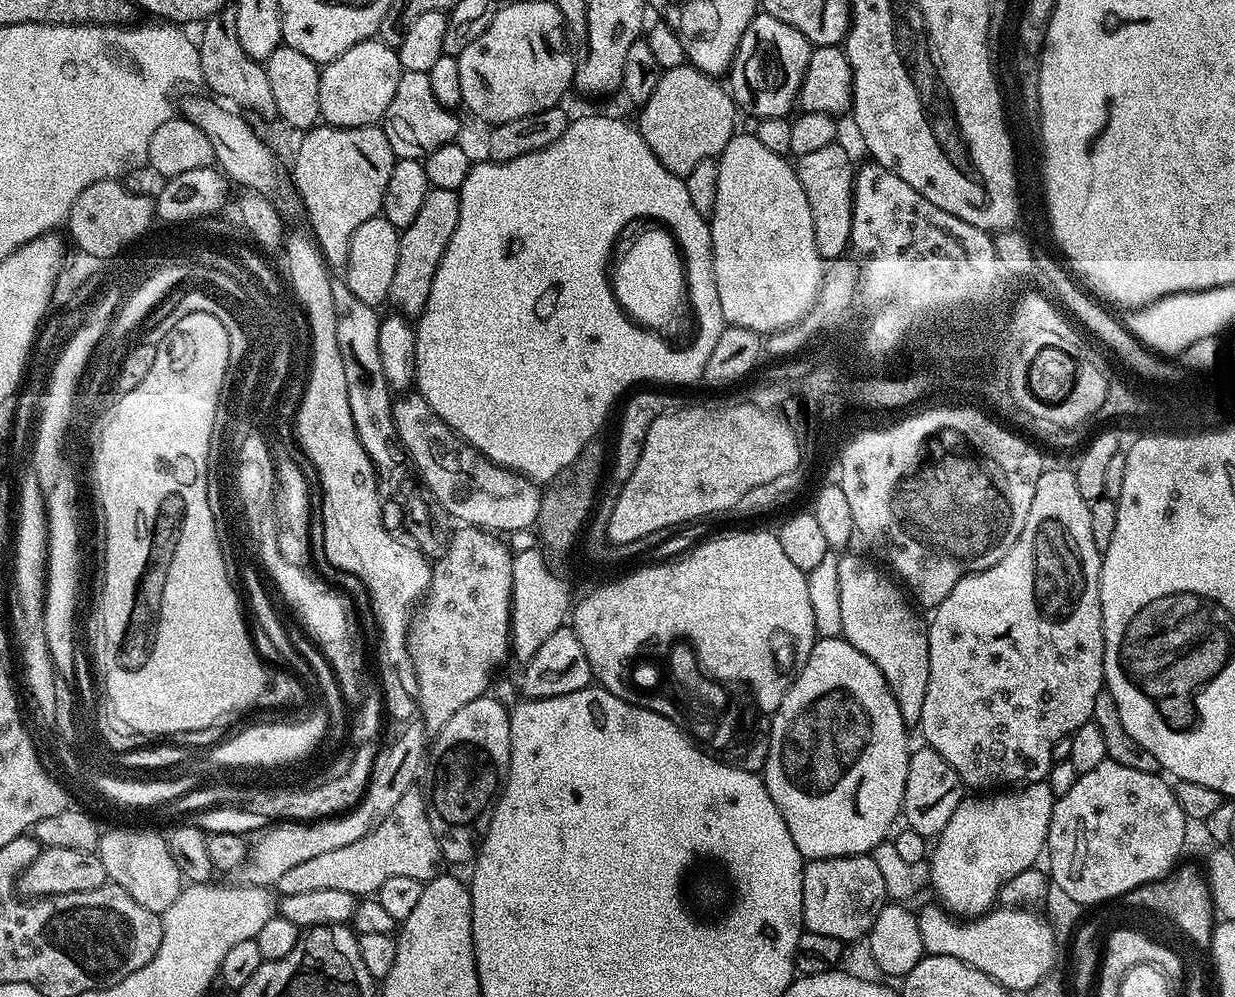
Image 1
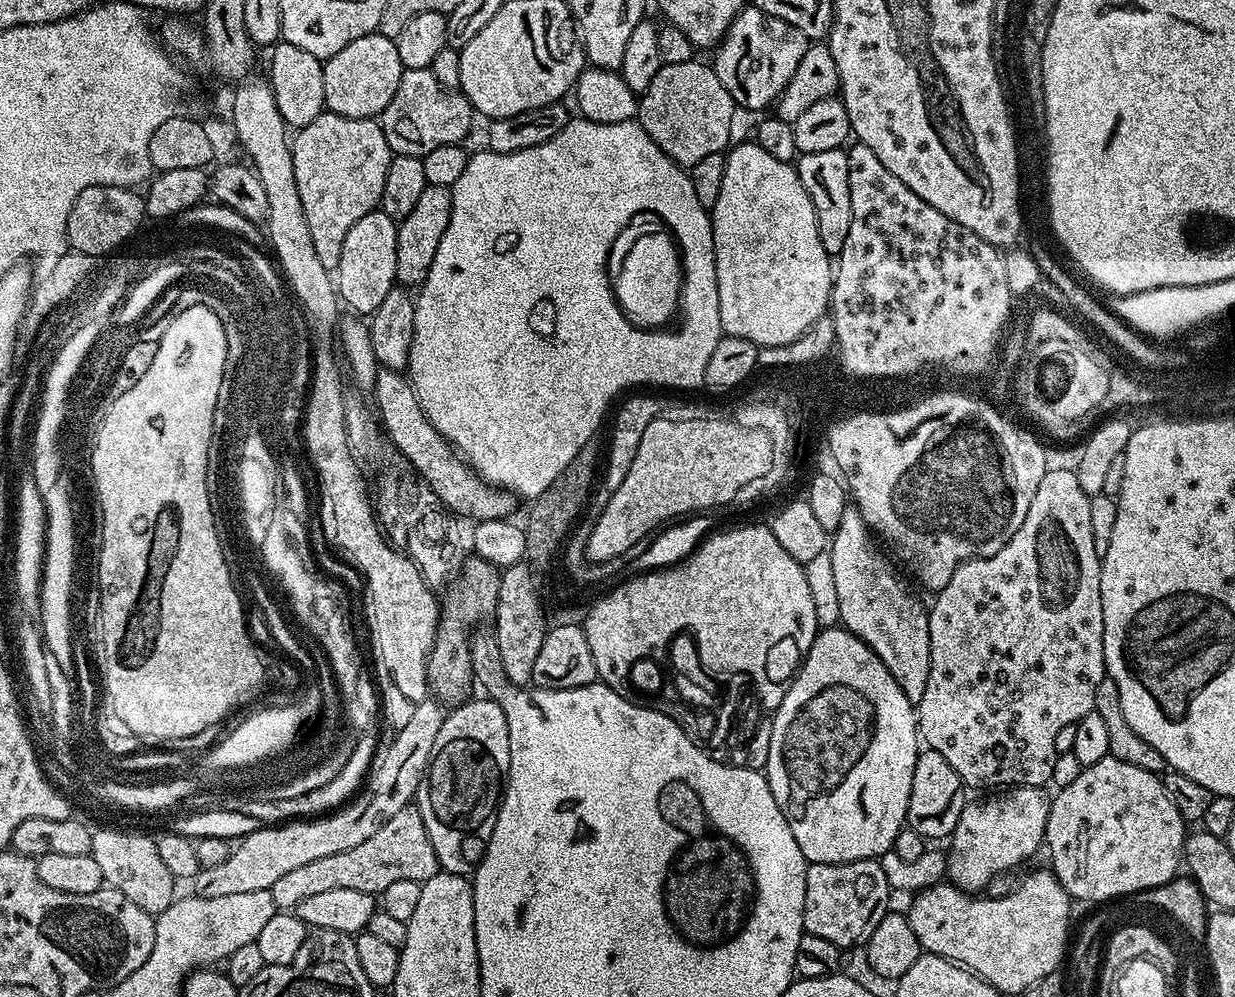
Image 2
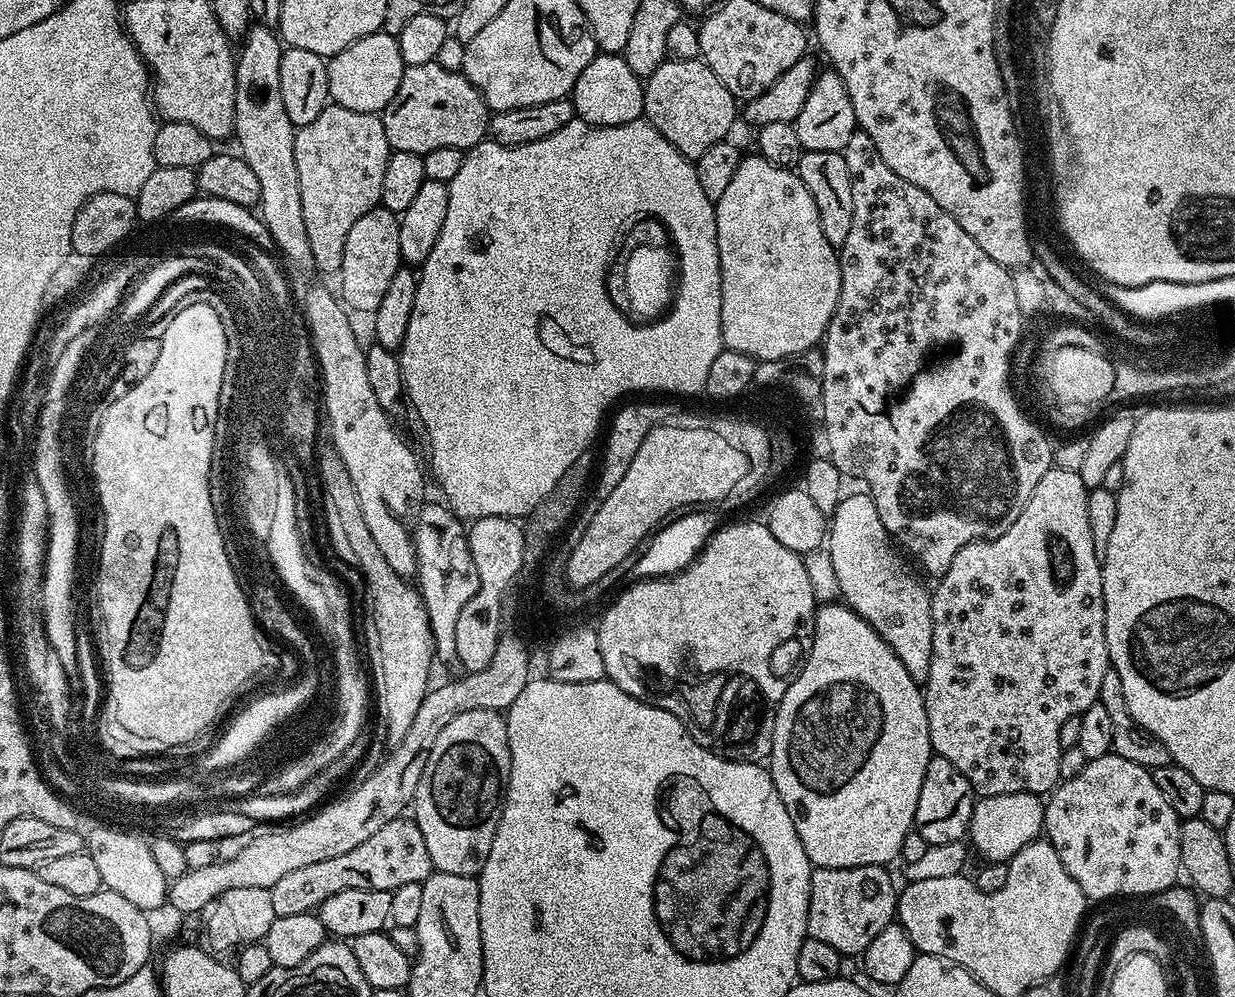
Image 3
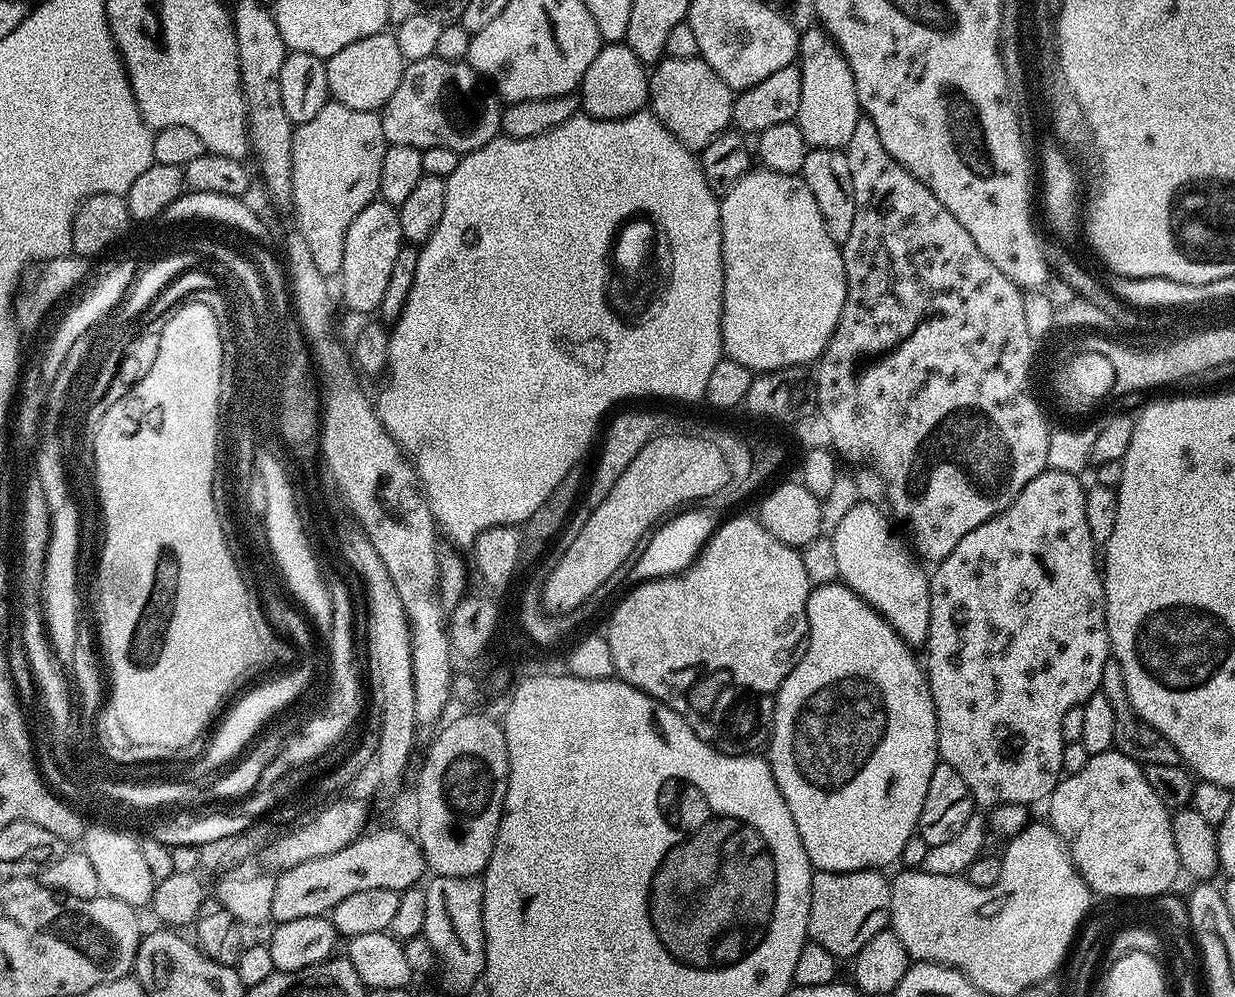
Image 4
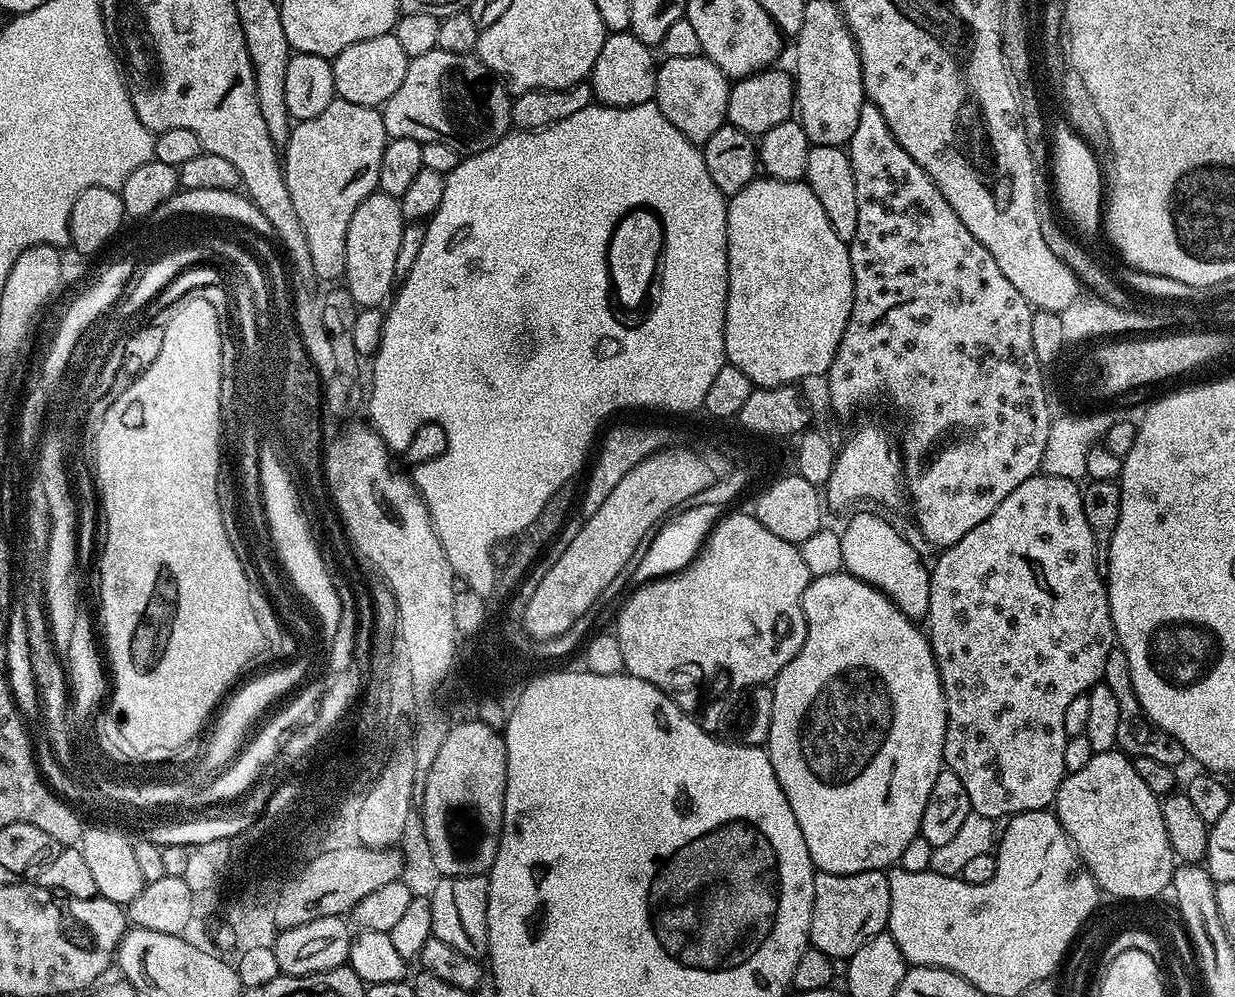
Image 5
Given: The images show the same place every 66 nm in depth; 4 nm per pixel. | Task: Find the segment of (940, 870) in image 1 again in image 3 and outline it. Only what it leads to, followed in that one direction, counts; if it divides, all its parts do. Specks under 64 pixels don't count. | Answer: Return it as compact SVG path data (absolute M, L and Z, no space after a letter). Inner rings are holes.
M1034 792L980 796L973 803L966 833L971 847L984 862L1007 862L1022 846L1037 839L1044 831L1045 801ZM972 839L972 840L971 840ZM976 847L976 848L975 848Z

